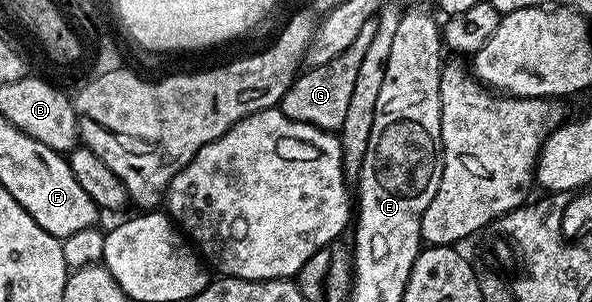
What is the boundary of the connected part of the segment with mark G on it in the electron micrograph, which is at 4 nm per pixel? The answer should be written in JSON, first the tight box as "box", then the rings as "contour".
{"box":[278,24,375,132],"contour":[[[369,24],[358,32],[358,40],[342,52],[334,60],[321,66],[305,69],[292,83],[292,87],[281,96],[278,108],[286,117],[295,122],[310,124],[319,130],[339,132],[342,120],[346,120],[346,108],[350,105],[350,95],[354,88],[358,68],[362,65],[362,56],[366,56],[366,48],[370,48],[370,40],[374,40],[375,25]]]}

